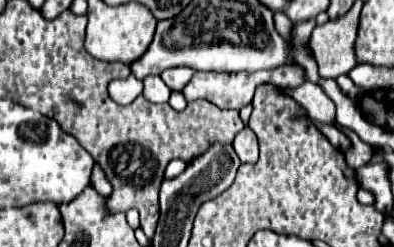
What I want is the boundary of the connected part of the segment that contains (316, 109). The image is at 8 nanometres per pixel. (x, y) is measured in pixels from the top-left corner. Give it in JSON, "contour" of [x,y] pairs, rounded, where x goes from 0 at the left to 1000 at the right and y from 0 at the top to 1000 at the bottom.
{"contour":[[[777,328],[772,344],[761,344],[746,368],[726,360],[726,377],[736,393],[746,393],[782,449],[782,466],[797,490],[812,490],[812,498],[827,498],[827,506],[848,498],[848,417],[822,377],[822,360],[812,344],[792,336],[792,328]]]}

